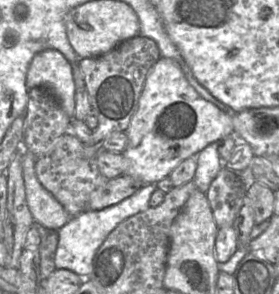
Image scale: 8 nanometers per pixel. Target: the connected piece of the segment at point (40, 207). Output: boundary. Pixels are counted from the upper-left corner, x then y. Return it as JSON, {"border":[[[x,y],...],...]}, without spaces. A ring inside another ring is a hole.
{"border":[[[22,148],[22,168],[28,207],[35,221],[48,229],[58,230],[70,215],[62,204],[39,182],[35,174],[36,157]]]}

